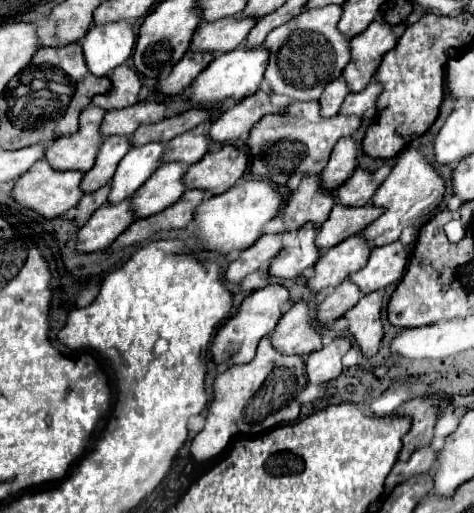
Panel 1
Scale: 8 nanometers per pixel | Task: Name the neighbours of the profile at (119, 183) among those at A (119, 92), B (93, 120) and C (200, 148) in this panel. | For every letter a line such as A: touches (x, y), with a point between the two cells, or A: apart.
A: apart
B: apart
C: touches (164, 153)

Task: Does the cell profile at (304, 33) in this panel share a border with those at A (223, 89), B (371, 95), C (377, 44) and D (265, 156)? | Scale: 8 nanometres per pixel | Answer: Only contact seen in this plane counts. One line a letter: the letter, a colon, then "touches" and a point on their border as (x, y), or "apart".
A: touches (268, 59)
B: apart
C: touches (350, 58)
D: touches (304, 100)

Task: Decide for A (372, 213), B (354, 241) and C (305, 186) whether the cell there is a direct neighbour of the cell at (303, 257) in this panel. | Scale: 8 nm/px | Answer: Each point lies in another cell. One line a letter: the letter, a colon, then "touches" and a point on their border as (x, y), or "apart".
A: touches (315, 240)
B: touches (317, 260)
C: touches (307, 222)

